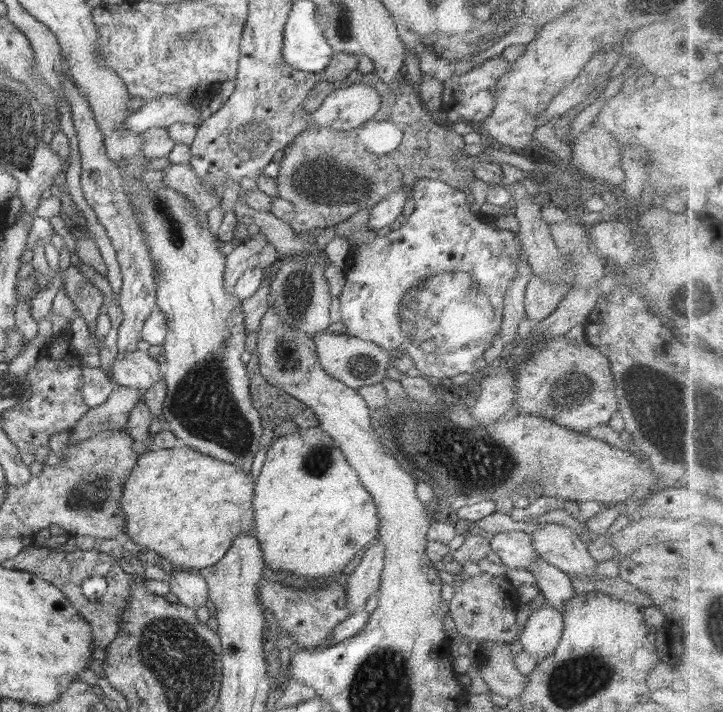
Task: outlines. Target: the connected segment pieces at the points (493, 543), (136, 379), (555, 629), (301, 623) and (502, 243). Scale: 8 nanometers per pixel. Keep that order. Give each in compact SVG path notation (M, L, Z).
M499 532L489 540L491 550L502 559L506 569L531 569L539 554L532 546L531 535L525 532Z
M139 349L134 352L117 355L112 374L119 386L146 391L163 379L160 360Z
M545 604L526 620L519 642L539 663L558 647L563 630L563 614Z
M341 575L321 586L310 586L308 590L294 590L288 586L280 586L272 579L261 578L259 582L258 600L262 603L262 610L268 610L274 615L276 624L281 628L280 637L288 636L295 640L294 650L314 650L321 647L332 630L350 616L346 609L345 578L349 575Z
M422 178L411 187L412 197L416 203L416 210L406 218L406 222L398 230L390 231L384 237L375 237L373 242L352 244L346 258L348 271L345 275L346 282L339 296L340 298L340 321L346 326L346 334L355 336L363 341L372 342L382 348L392 351L397 348L401 352L413 359L416 367L420 370L420 376L430 378L451 378L458 374L474 374L482 372L487 363L484 361L484 351L490 348L494 337L501 332L501 322L503 321L503 298L507 290L511 287L511 280L516 273L516 258L523 254L523 246L519 234L510 230L504 230L492 224L494 219L484 217L481 212L474 213L470 209L470 204L466 202L467 191L456 190L450 185L438 180Z

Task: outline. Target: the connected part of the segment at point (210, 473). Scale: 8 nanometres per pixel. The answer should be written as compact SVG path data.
M188 445L140 454L119 498L119 506L125 514L126 536L134 544L154 550L180 570L204 570L216 564L226 554L238 533L252 532L255 479L251 473L251 470L245 472L234 464L220 462Z

